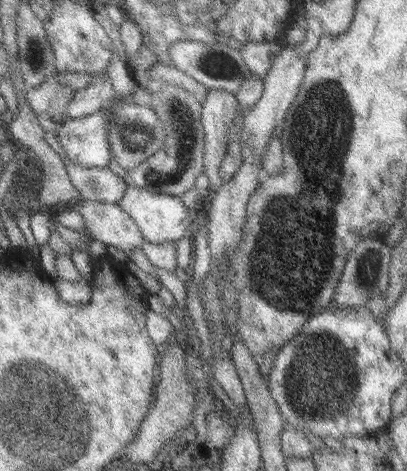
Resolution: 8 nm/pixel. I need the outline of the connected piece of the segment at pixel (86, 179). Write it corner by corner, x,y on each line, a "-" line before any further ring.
43,132
47,146
57,152
67,172
67,178
82,200
97,200
103,203
117,204
123,196
125,188
129,186
125,178
118,178
106,168
85,168
73,165
63,155
61,147
57,145
54,134

